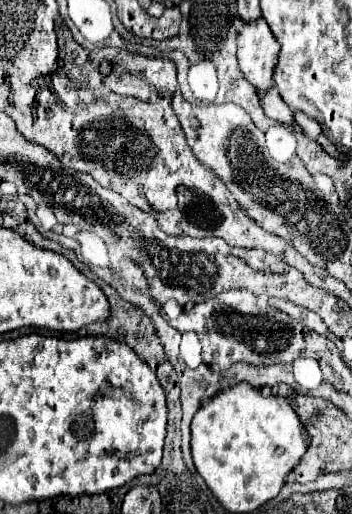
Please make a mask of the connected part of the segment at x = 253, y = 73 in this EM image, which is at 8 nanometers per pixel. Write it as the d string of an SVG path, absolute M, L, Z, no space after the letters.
M265 18L243 22L237 34L237 58L245 78L263 92L273 86L273 60L277 60L277 40Z

